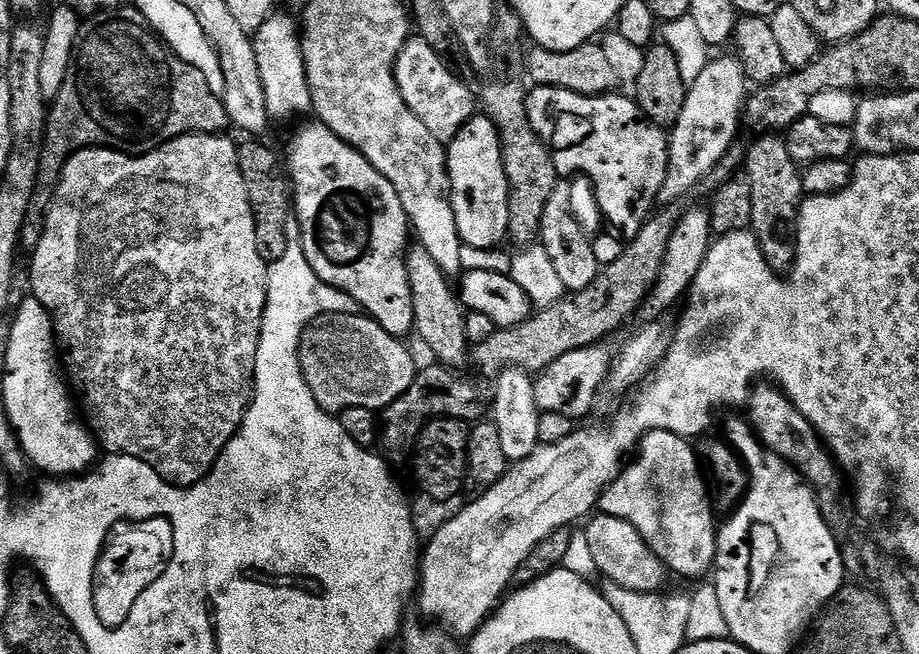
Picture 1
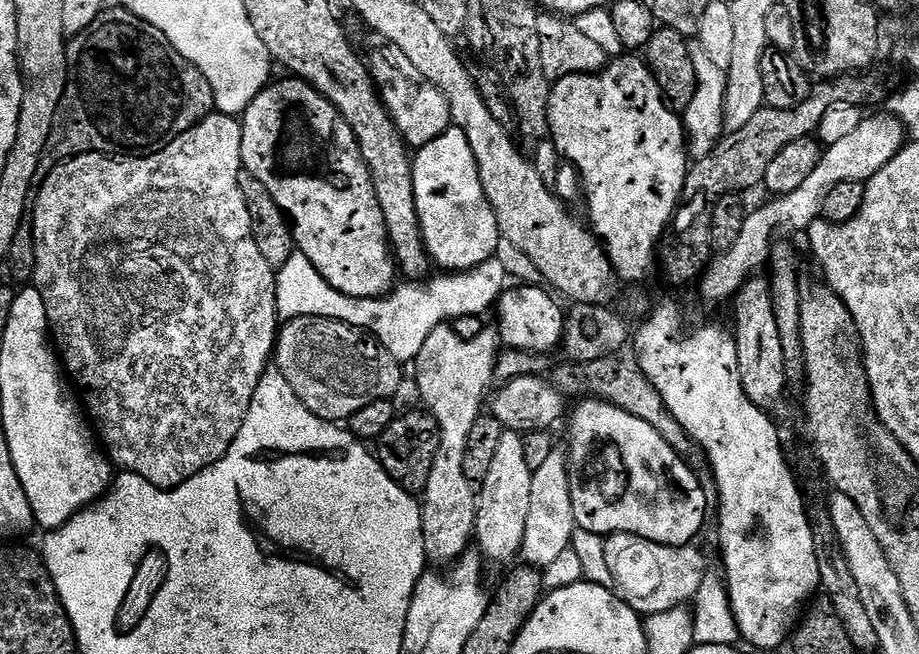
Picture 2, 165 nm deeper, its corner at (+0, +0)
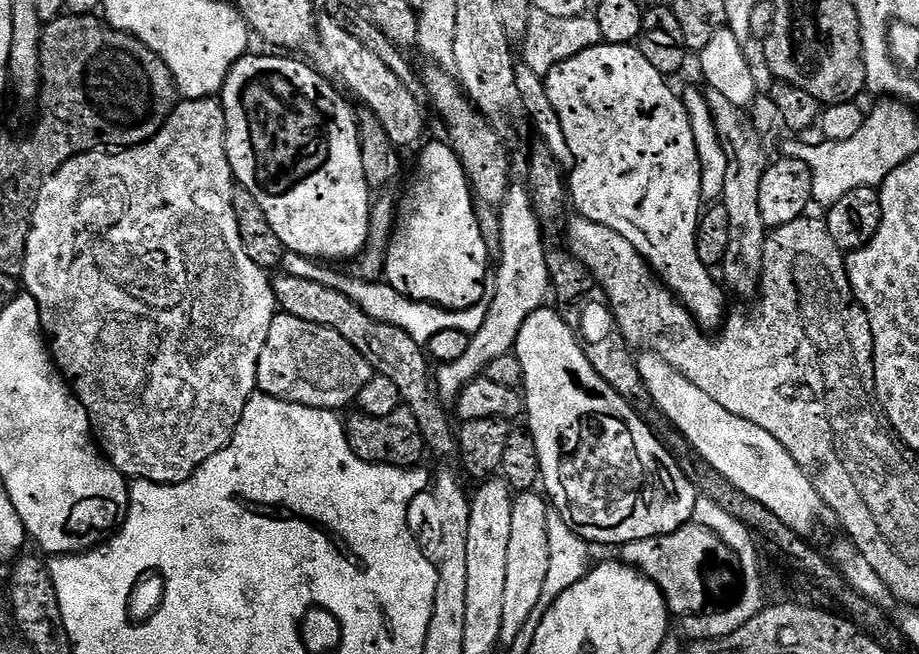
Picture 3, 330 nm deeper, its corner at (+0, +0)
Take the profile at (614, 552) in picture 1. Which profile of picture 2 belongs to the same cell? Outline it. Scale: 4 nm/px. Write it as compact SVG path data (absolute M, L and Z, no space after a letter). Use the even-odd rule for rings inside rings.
M614 532L604 544L615 587L627 597L628 605L644 618L692 602L708 570L709 561L696 546L671 548L629 532Z

